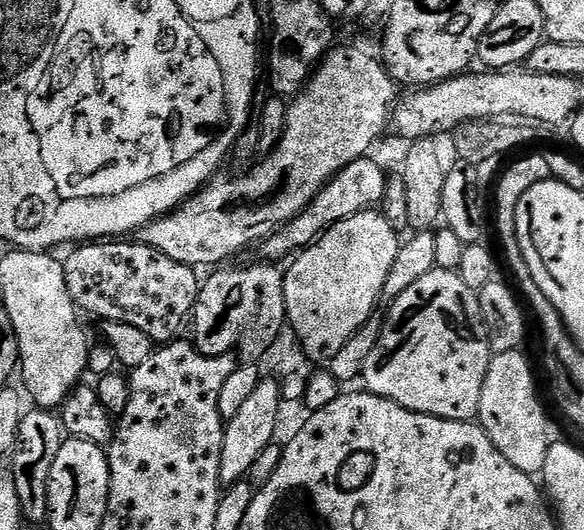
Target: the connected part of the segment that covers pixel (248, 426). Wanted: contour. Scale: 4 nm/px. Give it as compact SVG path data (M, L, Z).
M261 379L254 390L250 390L250 398L242 402L238 414L227 417L222 438L222 466L220 467L221 485L231 486L249 479L249 472L254 462L261 457L262 450L270 446L276 439L276 427L280 424L280 380Z

